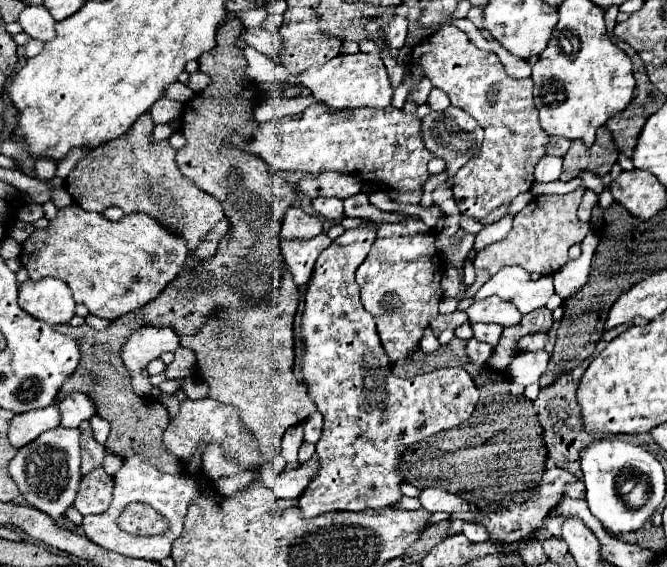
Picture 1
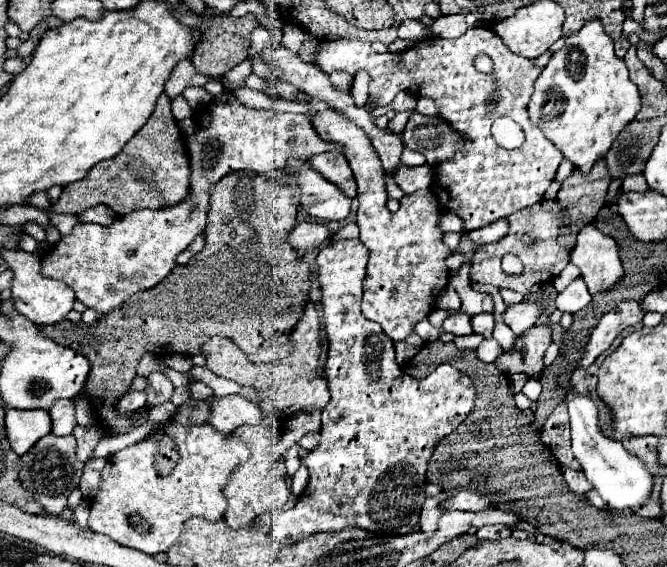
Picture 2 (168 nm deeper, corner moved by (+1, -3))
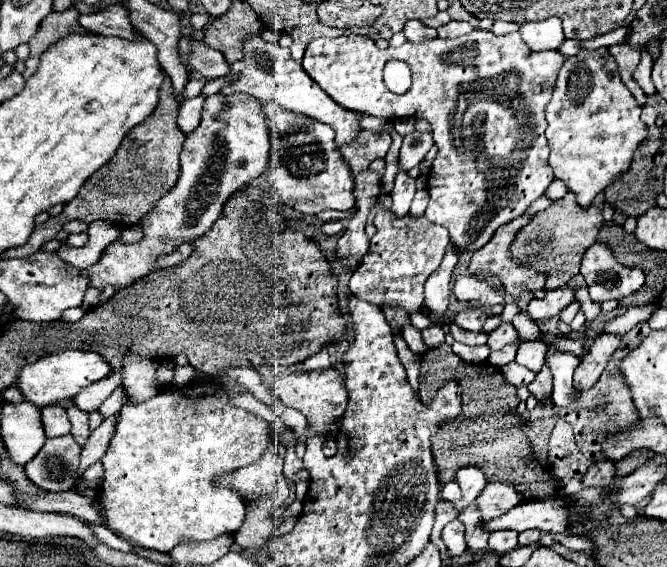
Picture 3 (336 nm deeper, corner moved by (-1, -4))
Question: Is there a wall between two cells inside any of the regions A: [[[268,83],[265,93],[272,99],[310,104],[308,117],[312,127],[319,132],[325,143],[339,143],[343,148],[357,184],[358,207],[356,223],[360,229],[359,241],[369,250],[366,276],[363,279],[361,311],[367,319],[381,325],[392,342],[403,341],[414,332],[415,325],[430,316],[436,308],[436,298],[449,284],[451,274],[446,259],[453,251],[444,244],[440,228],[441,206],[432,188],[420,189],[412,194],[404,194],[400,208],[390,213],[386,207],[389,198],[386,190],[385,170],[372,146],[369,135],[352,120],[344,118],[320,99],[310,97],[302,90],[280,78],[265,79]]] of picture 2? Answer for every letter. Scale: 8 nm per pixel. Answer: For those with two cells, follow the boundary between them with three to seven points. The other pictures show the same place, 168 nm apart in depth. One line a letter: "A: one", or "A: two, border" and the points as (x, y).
A: one

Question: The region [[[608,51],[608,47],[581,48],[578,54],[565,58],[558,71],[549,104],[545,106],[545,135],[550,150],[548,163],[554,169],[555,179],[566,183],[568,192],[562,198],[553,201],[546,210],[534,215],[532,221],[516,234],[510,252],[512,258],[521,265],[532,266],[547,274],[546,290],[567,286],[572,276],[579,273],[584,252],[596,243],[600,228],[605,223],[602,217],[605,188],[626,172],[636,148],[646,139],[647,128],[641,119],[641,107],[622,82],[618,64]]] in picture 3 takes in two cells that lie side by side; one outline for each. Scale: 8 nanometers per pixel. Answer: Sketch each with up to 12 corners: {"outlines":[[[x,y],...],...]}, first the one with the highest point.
{"outlines":[[[608,47],[565,58],[548,163],[579,207],[647,135]],[[573,192],[516,234],[512,258],[567,286],[605,223]]]}

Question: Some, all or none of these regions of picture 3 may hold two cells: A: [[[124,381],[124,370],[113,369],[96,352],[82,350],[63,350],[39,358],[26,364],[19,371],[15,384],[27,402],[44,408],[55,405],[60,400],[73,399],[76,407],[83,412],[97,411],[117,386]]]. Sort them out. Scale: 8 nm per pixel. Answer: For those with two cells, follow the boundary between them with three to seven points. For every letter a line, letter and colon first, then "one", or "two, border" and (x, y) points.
A: two, border (112, 370), (100, 379), (82, 388), (72, 398)

